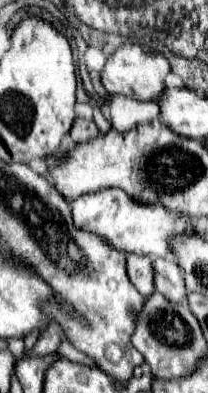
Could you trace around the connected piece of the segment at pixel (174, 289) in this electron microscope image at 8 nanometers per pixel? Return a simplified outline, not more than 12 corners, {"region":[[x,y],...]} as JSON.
{"region":[[155,260],[155,288],[171,302],[187,298],[175,260]]}

